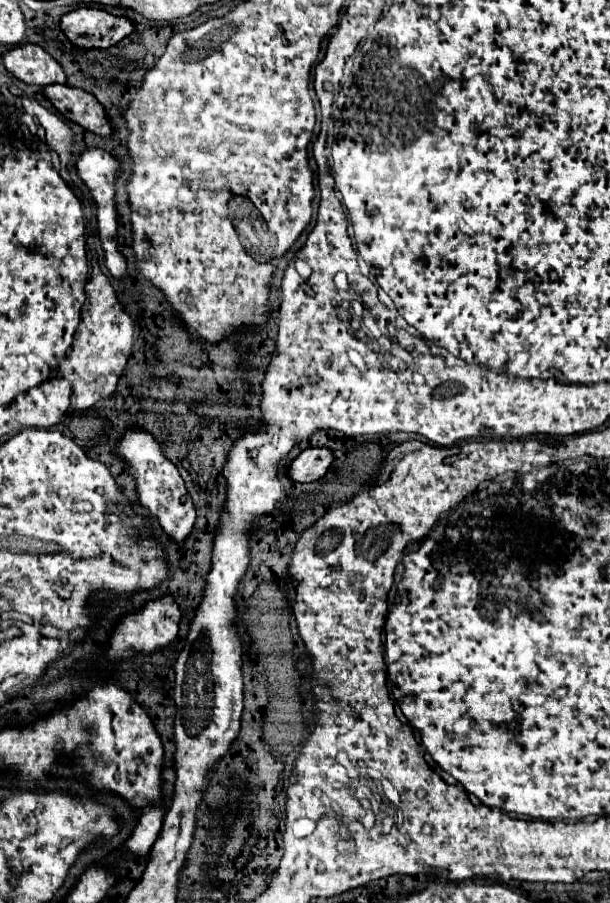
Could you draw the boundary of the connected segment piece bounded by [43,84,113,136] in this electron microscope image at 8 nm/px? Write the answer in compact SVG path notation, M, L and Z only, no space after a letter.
M49 84L43 88L43 94L59 114L85 130L101 136L109 136L113 132L109 118L103 114L103 106L93 94L67 84Z

